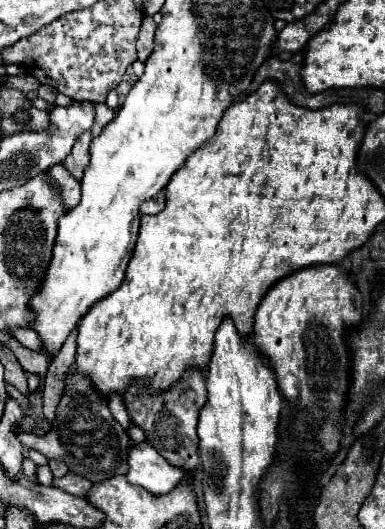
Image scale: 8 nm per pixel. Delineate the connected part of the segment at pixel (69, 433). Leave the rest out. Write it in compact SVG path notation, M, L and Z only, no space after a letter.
M68 375L64 379L64 395L56 411L54 427L42 437L28 437L26 429L16 429L24 447L40 451L48 459L64 461L72 473L100 483L114 475L128 473L128 433L112 417L108 403L98 397L90 381L82 375Z

